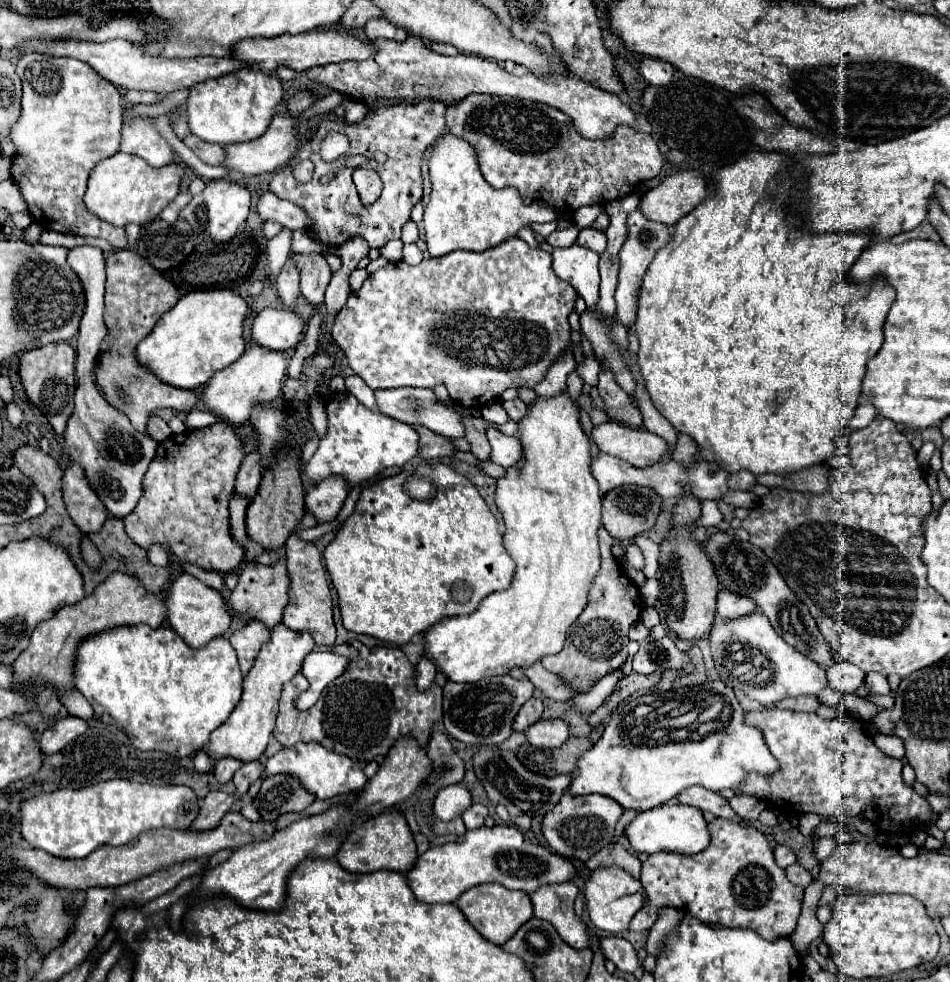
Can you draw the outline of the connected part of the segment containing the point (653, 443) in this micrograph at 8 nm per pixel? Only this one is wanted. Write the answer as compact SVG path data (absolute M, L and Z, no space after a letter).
M614 420L594 426L592 440L602 452L626 460L638 468L646 468L658 462L668 452L668 444L664 442L664 438L648 430L628 428Z

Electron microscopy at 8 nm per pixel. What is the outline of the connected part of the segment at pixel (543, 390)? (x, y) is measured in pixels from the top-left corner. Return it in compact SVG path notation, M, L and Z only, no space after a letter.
M564 354L546 374L544 382L538 383L534 387L537 396L542 398L552 398L562 392L566 392L566 376L574 370L574 356Z

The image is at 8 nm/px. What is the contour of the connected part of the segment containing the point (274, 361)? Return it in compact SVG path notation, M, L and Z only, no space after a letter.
M264 346L248 348L228 370L220 370L202 390L202 406L210 412L216 412L224 422L232 426L242 426L250 418L250 412L258 404L268 404L280 396L284 378L286 378L288 358L286 352L268 350Z

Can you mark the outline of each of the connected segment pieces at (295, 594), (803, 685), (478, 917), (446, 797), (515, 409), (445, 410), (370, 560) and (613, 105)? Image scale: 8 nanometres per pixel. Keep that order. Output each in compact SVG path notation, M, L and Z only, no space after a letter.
M305 507L305 513L302 521L298 525L292 536L288 538L286 542L286 560L288 560L288 574L290 574L290 600L288 600L288 606L284 610L284 618L282 622L292 628L292 630L308 630L314 638L316 644L324 644L324 646L334 646L336 642L336 628L334 628L334 620L332 620L332 594L330 594L330 586L328 586L328 576L326 576L326 570L324 570L324 564L322 564L322 554L318 552L318 548L312 544L312 542L306 542L299 536L299 531L307 529L308 527L314 527L317 525L316 519L307 512Z
M758 610L734 620L724 620L716 614L708 640L720 680L734 690L742 690L746 696L764 706L774 706L786 696L816 696L824 686L828 686L826 670L786 644L784 638L780 638L770 626L768 618L764 618Z
M480 884L464 892L456 900L458 910L468 918L468 922L482 934L486 940L490 940L496 946L502 946L512 934L520 928L520 924L528 922L532 918L532 902L526 892L508 890L502 884Z
M452 784L438 792L434 800L434 816L440 820L454 820L468 810L472 804L472 794L464 784Z
M516 398L516 400L506 400L506 402L502 402L502 404L504 404L508 416L510 416L512 420L516 420L516 422L520 422L520 420L528 414L528 406L526 406L520 398Z
M392 388L392 390L376 390L376 402L378 402L378 410L390 418L396 418L404 424L410 426L426 426L436 434L448 436L448 438L460 438L464 436L464 416L476 416L480 418L482 412L480 408L466 408L466 406L448 406L438 402L436 394L432 388Z
M422 464L420 468L412 468L410 474L408 474L408 468L404 468L402 472L398 472L398 476L394 474L394 476L378 480L372 486L362 488L352 516L342 524L336 538L324 550L324 558L326 558L326 568L330 572L332 584L338 592L344 628L350 632L356 632L356 634L368 634L368 636L374 636L378 640L386 640L386 642L394 642L394 644L406 644L414 634L424 634L426 630L430 630L436 622L440 622L444 618L472 614L478 608L482 598L486 598L492 592L506 590L512 582L512 576L514 576L514 560L510 558L510 554L506 552L506 548L502 544L502 534L498 532L498 522L496 522L494 514L490 512L490 508L482 500L476 486L468 478L454 472L446 464Z
M410 36L404 42L392 40L368 40L372 44L372 58L366 60L348 60L348 62L332 62L326 66L316 66L306 70L308 78L316 84L324 84L350 100L362 104L374 104L384 100L440 100L444 104L452 104L472 92L478 94L496 94L496 96L512 96L520 100L536 100L558 110L564 110L576 130L584 138L608 138L614 128L620 124L634 124L634 112L610 92L604 92L588 82L582 82L574 76L536 76L524 74L514 76L508 74L494 60L484 60L474 54L460 52L458 56L442 56L426 48L418 36Z

